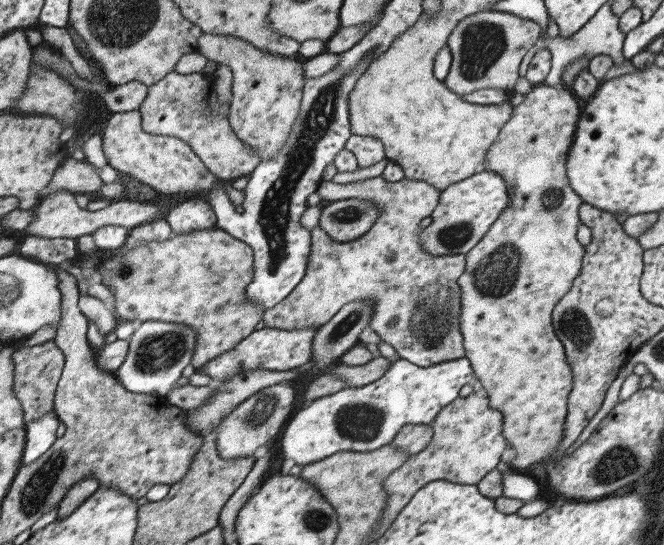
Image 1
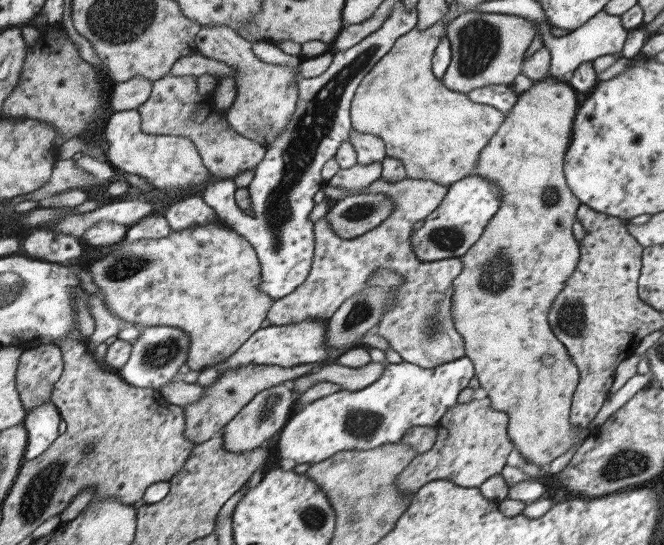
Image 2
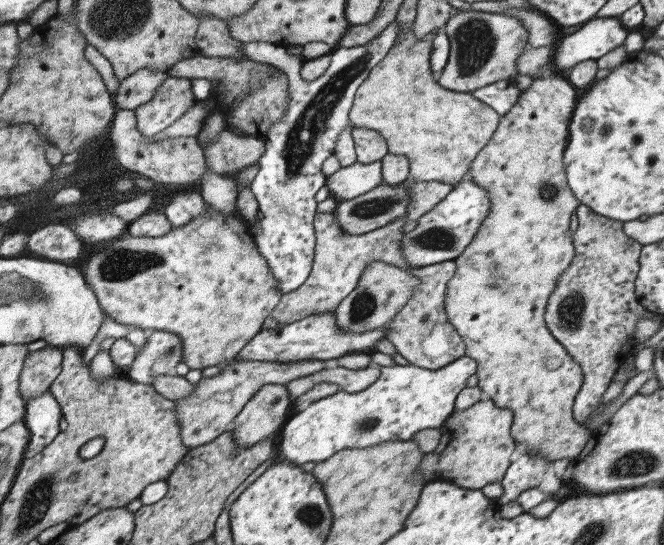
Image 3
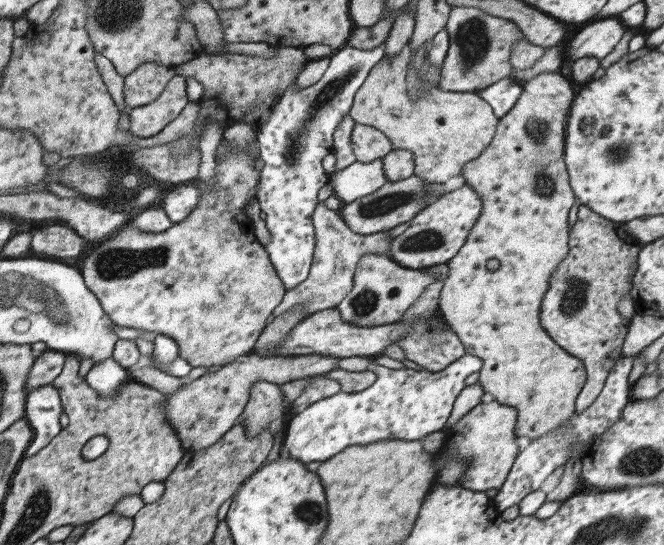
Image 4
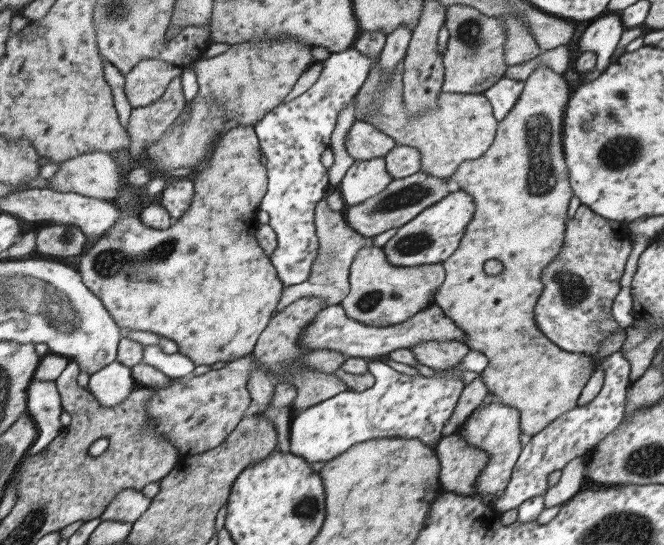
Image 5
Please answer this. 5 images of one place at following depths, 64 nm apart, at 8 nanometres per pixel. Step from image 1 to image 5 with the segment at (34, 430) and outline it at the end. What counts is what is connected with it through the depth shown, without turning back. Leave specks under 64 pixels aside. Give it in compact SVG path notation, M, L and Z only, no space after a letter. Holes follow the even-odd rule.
M31 380L27 388L27 412L25 414L31 416L37 428L37 438L27 450L27 456L35 456L43 448L47 448L47 444L55 440L55 436L59 436L59 432L63 430L63 426L59 424L61 412L63 412L61 396L59 396L55 382L53 380L45 380L45 382Z

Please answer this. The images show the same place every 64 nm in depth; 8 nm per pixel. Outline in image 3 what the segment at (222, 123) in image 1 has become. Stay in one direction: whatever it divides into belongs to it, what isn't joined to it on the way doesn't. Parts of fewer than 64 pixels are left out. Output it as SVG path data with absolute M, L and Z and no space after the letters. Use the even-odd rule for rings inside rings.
M167 78L161 82L149 102L133 110L137 118L137 130L149 138L171 126L195 102L197 98L193 96L189 78ZM219 130L217 138L203 146L205 166L217 174L229 174L233 170L241 170L259 162L265 152L265 142L257 138L237 136L229 130Z

